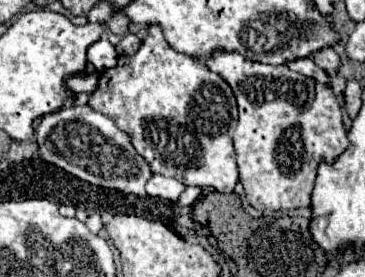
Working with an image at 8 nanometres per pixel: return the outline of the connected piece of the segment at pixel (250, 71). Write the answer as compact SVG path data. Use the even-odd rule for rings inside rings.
M217 53L199 61L205 63L211 71L219 73L233 87L237 97L239 125L235 131L235 159L247 201L259 211L289 211L311 207L311 193L315 189L319 163L333 163L349 147L349 137L343 127L343 113L333 91L313 83L313 79L297 75L287 65L273 67L253 63L237 53Z

